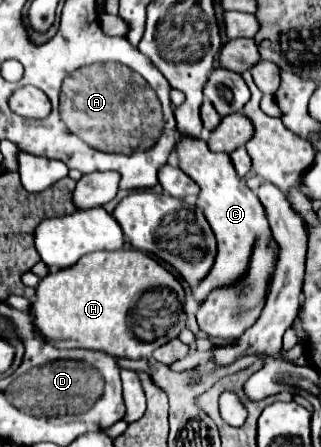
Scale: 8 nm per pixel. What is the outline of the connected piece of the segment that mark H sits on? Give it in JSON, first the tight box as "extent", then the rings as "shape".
{"extent":[32,248,186,358],"shape":[[[136,248],[114,252],[92,252],[78,260],[78,264],[50,272],[36,288],[38,300],[32,304],[34,324],[60,348],[90,348],[106,352],[114,358],[146,358],[164,342],[170,342],[186,326],[184,288],[180,280],[168,272],[158,260]]]}

